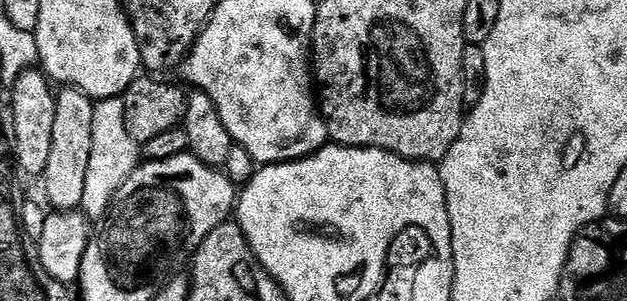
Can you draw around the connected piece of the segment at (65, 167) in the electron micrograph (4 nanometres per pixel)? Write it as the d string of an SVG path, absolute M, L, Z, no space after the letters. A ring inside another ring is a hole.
M65 87L56 94L55 107L55 135L51 135L51 156L47 159L45 176L45 193L49 196L48 204L57 211L77 211L81 209L81 200L84 195L84 183L87 180L87 163L91 154L91 121L94 102L80 89Z

